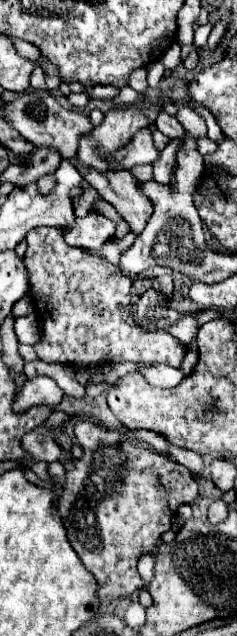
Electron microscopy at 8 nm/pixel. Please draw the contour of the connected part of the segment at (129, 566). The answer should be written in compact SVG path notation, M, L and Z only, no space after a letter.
M90 420L76 422L74 436L82 446L84 456L80 460L64 462L66 488L60 494L58 510L66 526L72 548L100 584L100 590L96 595L100 596L102 604L108 604L116 598L132 596L136 590L144 586L142 576L136 574L138 560L144 554L154 552L158 538L172 528L172 520L182 504L198 502L198 486L182 464L174 462L164 454L158 454L150 446L142 446L140 442L122 438L120 432L112 432L96 422Z

